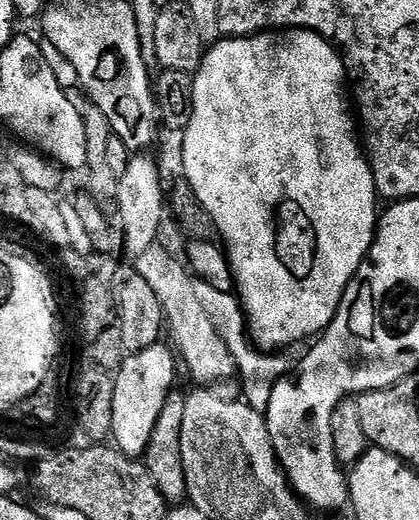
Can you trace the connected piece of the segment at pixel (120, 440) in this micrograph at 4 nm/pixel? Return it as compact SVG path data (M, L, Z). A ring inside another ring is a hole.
M158 343L147 347L147 351L128 354L113 377L115 403L111 441L122 453L134 459L140 458L148 449L151 431L155 431L155 422L159 419L159 411L163 411L163 403L167 403L167 395L175 389L173 380L177 377L179 361L174 350L166 345Z

